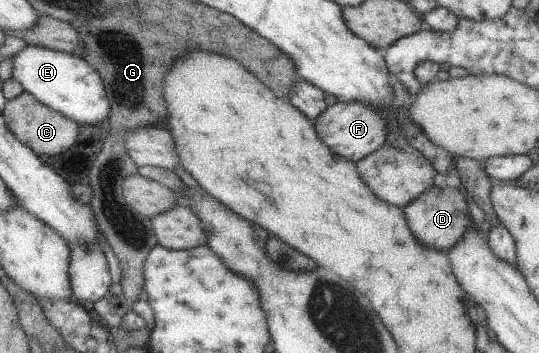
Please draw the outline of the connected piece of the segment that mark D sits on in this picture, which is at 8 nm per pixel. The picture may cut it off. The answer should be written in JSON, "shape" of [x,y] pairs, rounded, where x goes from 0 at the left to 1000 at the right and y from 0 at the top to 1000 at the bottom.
{"shape":[[[800,527],[772,564],[753,578],[750,601],[757,649],[774,674],[774,683],[790,700],[813,708],[831,708],[846,680],[861,660],[863,643],[872,635],[868,584],[861,555],[842,533],[824,527],[822,533]]]}

